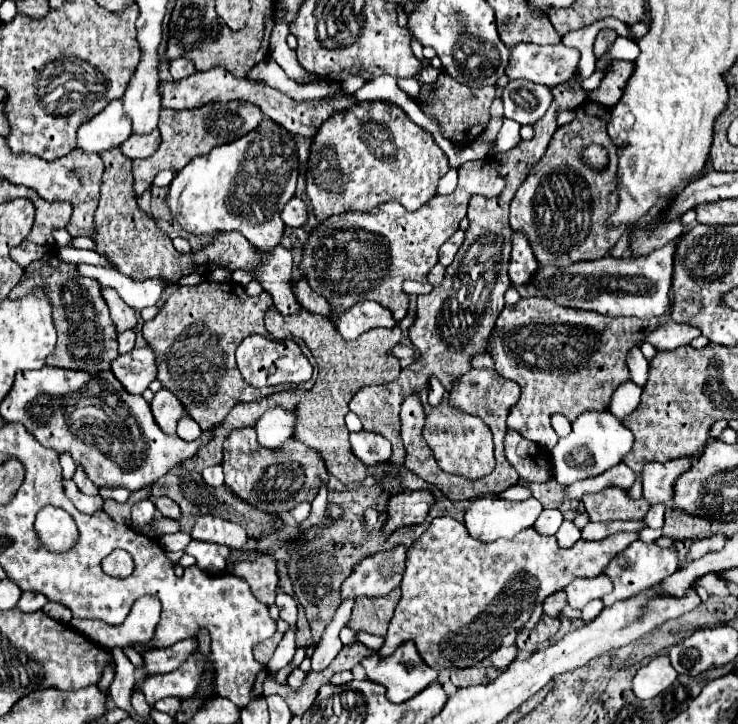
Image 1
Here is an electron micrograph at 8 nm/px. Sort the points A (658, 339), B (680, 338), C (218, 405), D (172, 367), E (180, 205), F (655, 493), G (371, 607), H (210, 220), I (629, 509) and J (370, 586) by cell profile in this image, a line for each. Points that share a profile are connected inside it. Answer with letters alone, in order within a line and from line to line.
A B
C D
E H
F
G
I
J

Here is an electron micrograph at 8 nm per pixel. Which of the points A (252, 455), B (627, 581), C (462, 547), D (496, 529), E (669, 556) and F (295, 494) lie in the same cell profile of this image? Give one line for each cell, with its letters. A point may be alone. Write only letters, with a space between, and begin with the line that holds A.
A F
B E
C
D

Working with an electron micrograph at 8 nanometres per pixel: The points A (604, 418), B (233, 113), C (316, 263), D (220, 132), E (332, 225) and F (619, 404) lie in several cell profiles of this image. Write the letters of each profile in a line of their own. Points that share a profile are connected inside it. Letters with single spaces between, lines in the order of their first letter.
A
B D
C E
F

